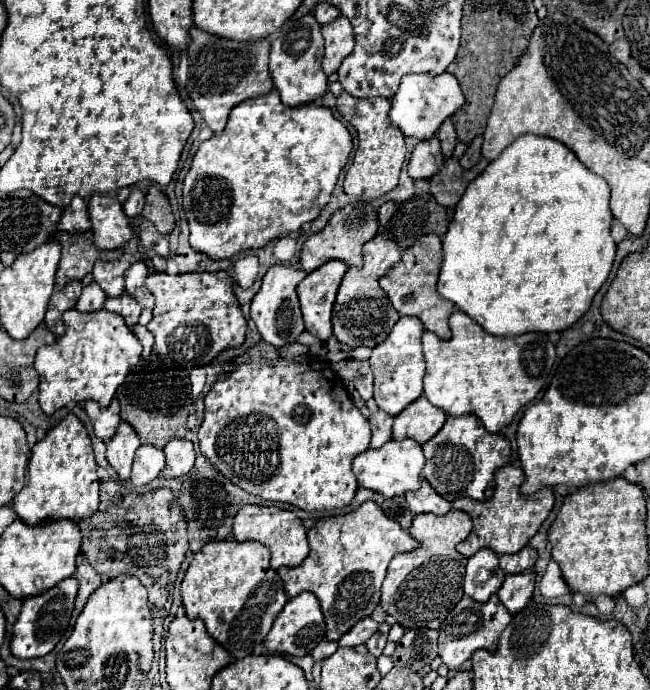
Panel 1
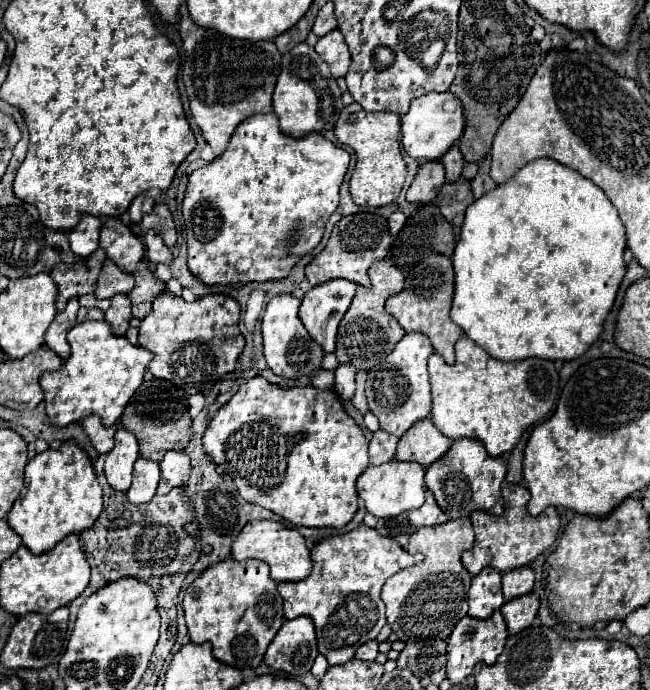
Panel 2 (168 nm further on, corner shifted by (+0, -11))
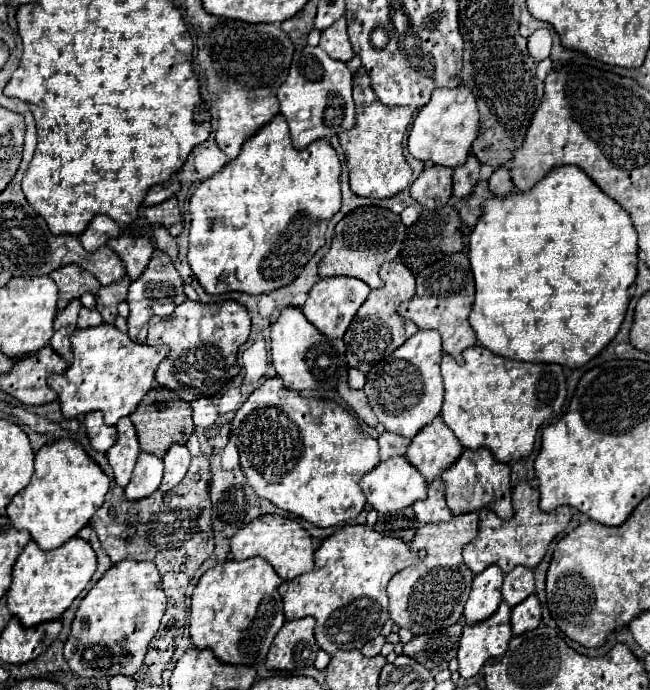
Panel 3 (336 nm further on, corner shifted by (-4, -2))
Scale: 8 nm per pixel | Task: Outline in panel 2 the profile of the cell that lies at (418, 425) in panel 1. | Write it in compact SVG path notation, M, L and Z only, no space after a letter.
M422 419L414 427L410 427L404 437L400 437L396 459L416 461L422 467L428 467L432 465L432 461L438 461L450 447L452 439L440 435L430 419Z

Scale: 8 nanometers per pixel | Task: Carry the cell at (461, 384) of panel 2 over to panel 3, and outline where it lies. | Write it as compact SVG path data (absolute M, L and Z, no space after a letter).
M476 344L462 352L464 364L458 364L450 354L442 356L440 368L444 378L444 406L442 420L456 434L456 438L464 444L464 448L476 450L480 446L488 448L498 462L518 460L528 456L534 448L536 432L544 422L552 422L560 418L562 406L566 400L566 378L560 364L532 364L532 362L516 362L512 358L496 356L488 348Z

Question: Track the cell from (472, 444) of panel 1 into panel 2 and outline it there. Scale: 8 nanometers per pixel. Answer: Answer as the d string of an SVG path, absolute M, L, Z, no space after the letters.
M458 439L452 443L450 451L442 459L438 459L436 463L432 463L426 469L426 487L434 493L436 503L450 519L470 517L472 511L492 511L492 509L496 509L496 515L502 515L502 507L504 507L502 481L504 481L504 477L506 477L504 459L492 459L484 451L484 445L480 445L480 441L476 441L476 439Z

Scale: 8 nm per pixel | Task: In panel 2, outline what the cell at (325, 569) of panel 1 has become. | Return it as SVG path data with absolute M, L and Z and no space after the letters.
M360 525L350 533L320 541L312 549L312 573L298 583L280 583L278 593L284 599L284 617L306 615L316 625L318 651L330 665L354 659L356 647L376 639L386 625L380 589L394 573L420 563L422 553L410 555L398 541L378 535L374 529Z

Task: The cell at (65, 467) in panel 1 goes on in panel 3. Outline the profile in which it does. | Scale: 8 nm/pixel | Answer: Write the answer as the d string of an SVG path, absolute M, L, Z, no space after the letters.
M56 440L36 452L32 480L12 498L6 514L16 530L28 530L40 548L52 550L68 542L90 522L94 512L102 506L108 488L108 476L84 452L80 442Z

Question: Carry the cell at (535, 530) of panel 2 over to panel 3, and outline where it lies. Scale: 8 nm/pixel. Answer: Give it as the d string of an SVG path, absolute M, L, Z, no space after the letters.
M520 482L512 490L512 506L514 506L514 516L512 520L500 520L494 512L490 510L480 510L480 532L476 540L464 546L464 562L466 566L474 572L480 574L486 566L496 564L502 568L502 572L510 572L514 566L522 564L526 568L538 566L542 560L548 544L552 538L564 532L572 518L572 508L570 506L560 506L552 512L542 512L538 508L538 490L528 486L526 482Z

